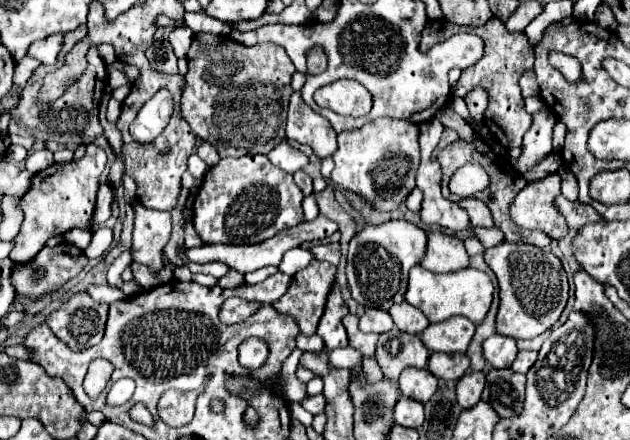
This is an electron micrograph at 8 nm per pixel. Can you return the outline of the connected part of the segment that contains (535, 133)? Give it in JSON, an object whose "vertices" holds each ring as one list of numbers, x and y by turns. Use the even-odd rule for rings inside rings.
{"vertices":[[544,107,532,115,532,127,524,135,522,157,514,161,514,167,520,173,530,171,552,151,552,127,556,123,556,115]]}

